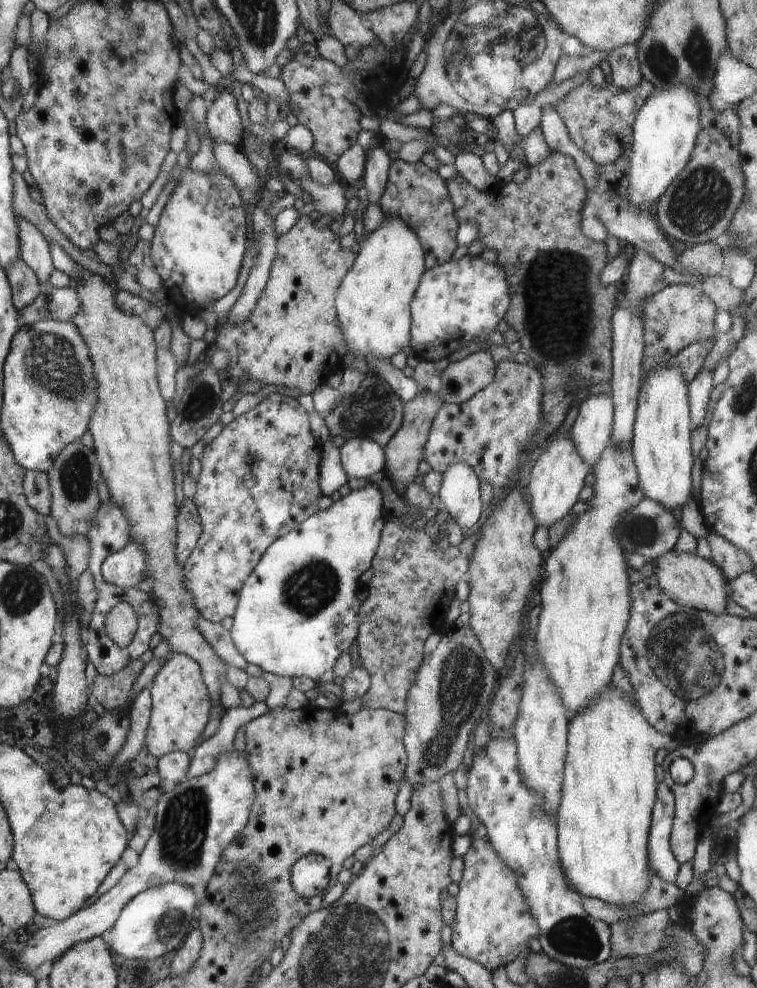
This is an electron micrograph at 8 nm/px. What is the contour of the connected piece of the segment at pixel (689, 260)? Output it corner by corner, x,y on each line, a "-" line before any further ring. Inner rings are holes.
714,241
688,246
677,258
690,274
718,275
725,272
723,250

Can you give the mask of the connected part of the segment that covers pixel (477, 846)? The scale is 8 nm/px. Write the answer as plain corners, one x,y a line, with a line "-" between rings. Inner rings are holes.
488,837
475,838
463,856
463,875
459,882
456,917
450,926
451,946
461,956
492,972
529,949
530,938
543,940
516,873
503,863

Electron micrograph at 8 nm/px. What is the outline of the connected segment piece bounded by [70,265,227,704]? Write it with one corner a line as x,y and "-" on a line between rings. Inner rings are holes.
83,266
79,268
79,283
74,284
71,278
70,288
74,288
79,298
79,309
72,317
71,323
82,328
82,336
86,336
86,344
90,344
89,355
94,356
93,371
98,372
97,403
98,412
94,412
94,420
89,420
90,432
94,439
98,460
101,462
102,476
106,484
107,495
111,496
125,512
131,522
131,538
143,544
149,558
147,565
154,585
150,594
161,614
160,628
157,639
167,639
170,650
192,657
202,668
203,680
209,688
210,696
219,702
219,686
222,679
226,679
225,662
196,628
196,619
200,613
189,589
185,586
183,568
180,561
174,558
174,528
177,528
176,510
174,504
174,480
170,468
170,452
168,452
168,418
166,418
165,398
160,396
160,374
157,372
157,354
154,346
152,330
138,318
138,315
123,311
115,301
118,292
116,284
107,281
102,275
90,272

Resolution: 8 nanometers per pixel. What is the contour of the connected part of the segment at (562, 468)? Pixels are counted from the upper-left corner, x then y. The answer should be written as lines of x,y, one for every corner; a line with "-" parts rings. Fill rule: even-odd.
570,430
560,432
556,438
550,440
531,468
530,479
526,484
530,494
531,513
536,523
548,528
570,513
572,506
578,501
580,490
585,486
586,475
592,470
593,466
580,456

